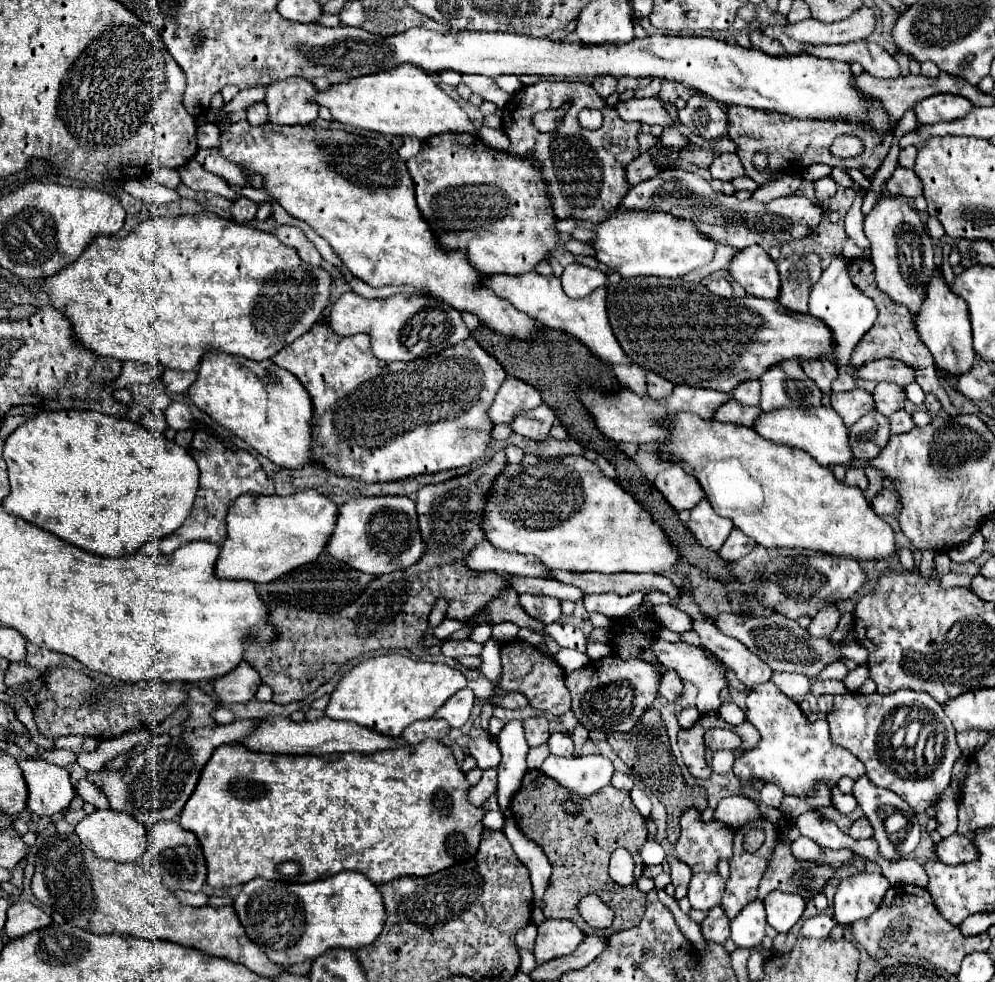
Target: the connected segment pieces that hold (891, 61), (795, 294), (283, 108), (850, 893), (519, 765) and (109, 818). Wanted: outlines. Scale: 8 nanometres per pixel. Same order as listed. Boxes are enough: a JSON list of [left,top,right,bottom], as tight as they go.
[[806,41,900,79],[778,253,822,313],[264,79,320,125],[834,873,891,925],[496,721,530,813],[76,809,148,863]]

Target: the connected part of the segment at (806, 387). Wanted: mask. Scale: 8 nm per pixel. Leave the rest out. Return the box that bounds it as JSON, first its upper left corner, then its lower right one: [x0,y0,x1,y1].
[760,359,822,411]

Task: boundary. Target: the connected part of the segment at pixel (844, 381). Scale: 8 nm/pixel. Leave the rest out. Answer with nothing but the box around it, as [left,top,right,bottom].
[832,371,856,391]

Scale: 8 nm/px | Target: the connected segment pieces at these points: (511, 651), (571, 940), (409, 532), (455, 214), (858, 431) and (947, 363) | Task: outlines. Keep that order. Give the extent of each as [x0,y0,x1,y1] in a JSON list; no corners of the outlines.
[[500,639,572,717],[534,919,584,963],[326,495,424,575],[406,133,558,275],[850,411,890,459],[916,269,976,375]]

